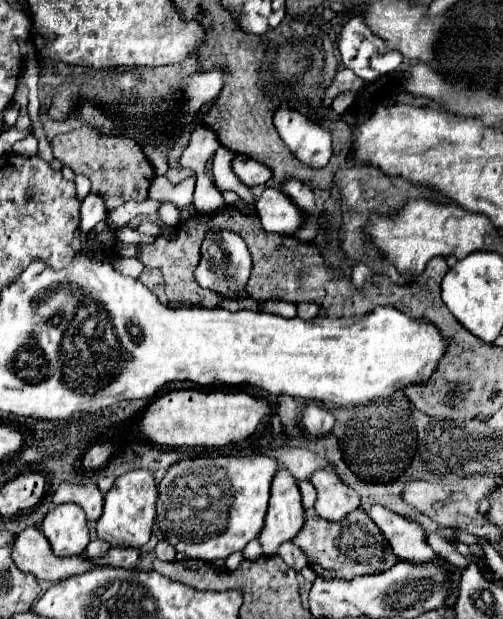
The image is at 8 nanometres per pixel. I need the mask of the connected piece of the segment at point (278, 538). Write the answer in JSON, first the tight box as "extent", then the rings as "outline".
{"extent":[259,467,305,555],"outline":[[[281,467],[271,485],[269,511],[265,527],[259,533],[259,543],[265,555],[275,555],[279,545],[291,541],[305,523],[305,511],[301,505],[301,493],[295,477]]]}

